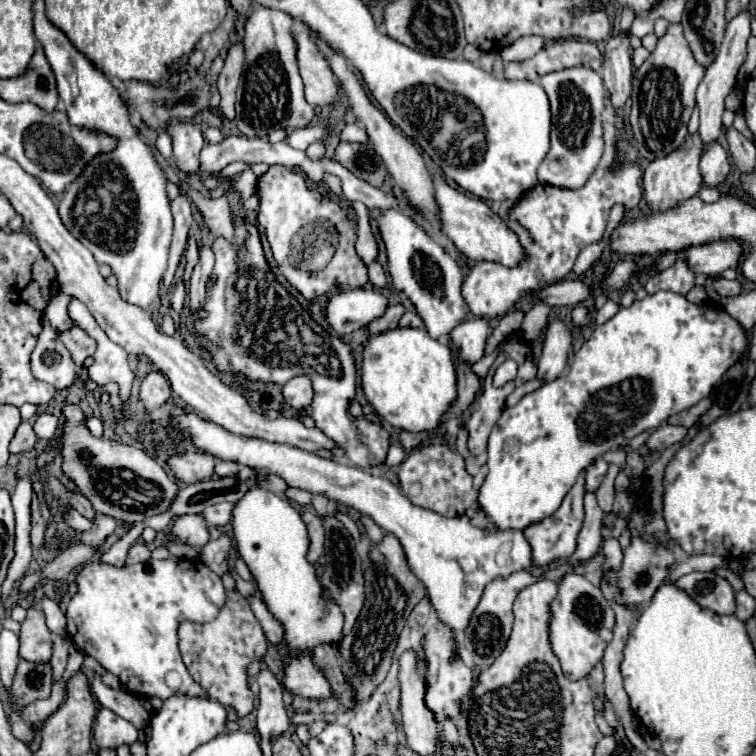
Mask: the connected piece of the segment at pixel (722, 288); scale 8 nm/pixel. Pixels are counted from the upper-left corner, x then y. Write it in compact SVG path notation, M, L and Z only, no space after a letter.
M717 278L713 282L713 290L719 294L719 296L737 296L741 294L741 284L737 280L725 280L725 278Z

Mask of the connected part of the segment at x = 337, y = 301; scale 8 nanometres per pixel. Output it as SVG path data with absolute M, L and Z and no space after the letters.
M375 288L339 290L329 298L327 320L335 332L349 334L365 328L371 320L383 316L389 308L389 298Z

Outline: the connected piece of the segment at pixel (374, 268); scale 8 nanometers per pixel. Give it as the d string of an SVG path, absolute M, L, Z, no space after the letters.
M371 262L367 266L369 270L369 282L375 286L375 288L385 288L387 286L387 278L385 278L385 270L379 262Z

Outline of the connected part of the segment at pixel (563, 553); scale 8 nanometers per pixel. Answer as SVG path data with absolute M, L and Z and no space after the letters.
M585 472L579 474L577 482L567 492L567 496L563 498L563 504L559 506L559 510L555 514L547 516L541 522L535 522L523 530L527 542L533 548L533 564L547 566L555 558L571 558L573 556L573 552L577 548L577 534L583 524L583 494L585 494Z

